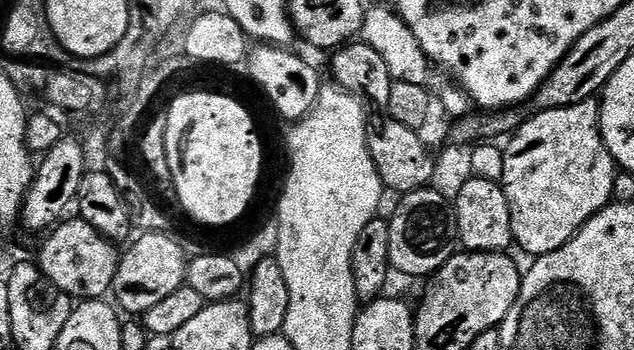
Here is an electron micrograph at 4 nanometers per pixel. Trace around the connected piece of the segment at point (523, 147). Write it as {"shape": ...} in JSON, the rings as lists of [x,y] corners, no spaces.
{"shape":[[[593,99],[591,101],[583,101],[582,103],[578,103],[577,105],[571,105],[570,107],[558,107],[557,109],[542,109],[536,112],[533,112],[533,117],[523,122],[520,128],[516,130],[515,133],[511,134],[510,140],[512,141],[509,145],[506,145],[504,149],[504,175],[502,178],[502,184],[504,186],[504,194],[506,195],[506,199],[508,200],[508,206],[510,207],[510,223],[512,224],[512,240],[515,242],[517,246],[521,245],[522,248],[525,249],[526,252],[529,253],[529,258],[535,259],[538,257],[544,257],[548,253],[553,253],[554,251],[558,251],[564,244],[572,238],[572,236],[586,224],[586,222],[595,215],[598,211],[602,211],[605,209],[607,205],[613,200],[612,192],[614,191],[614,179],[616,178],[616,174],[618,172],[618,166],[616,160],[612,158],[610,155],[610,151],[606,147],[606,143],[602,139],[602,135],[600,134],[600,102],[599,100]]]}

